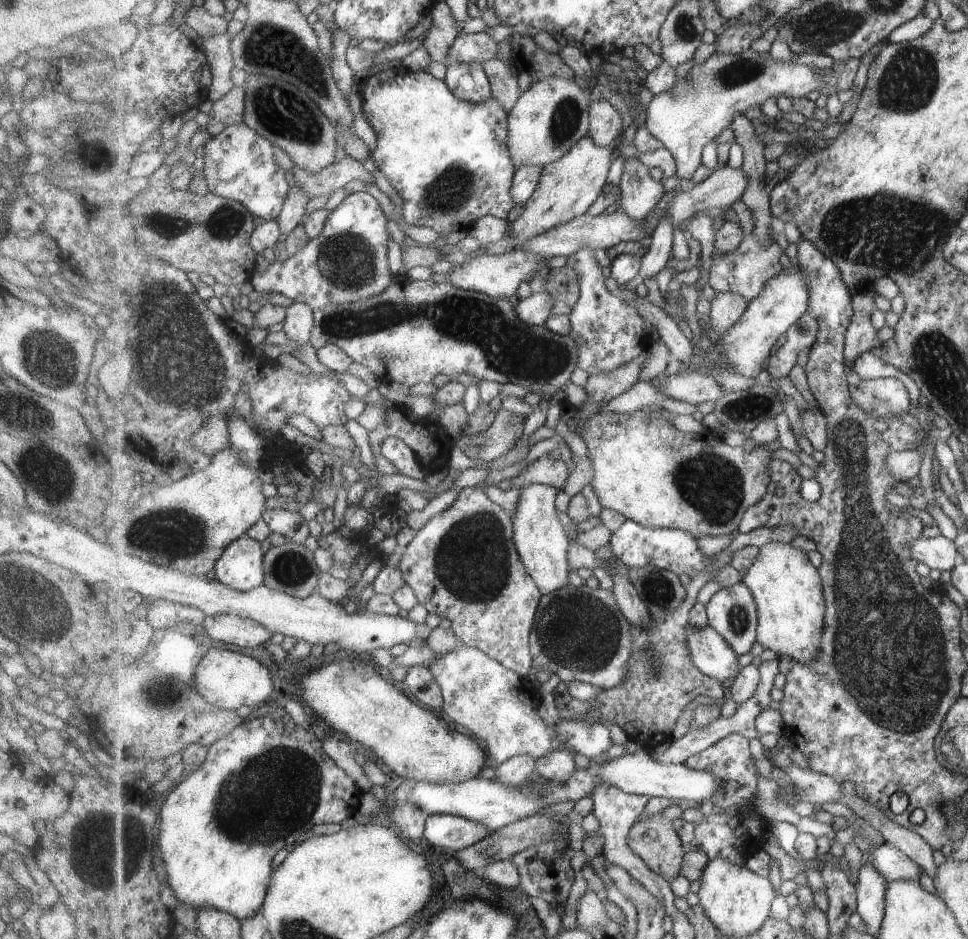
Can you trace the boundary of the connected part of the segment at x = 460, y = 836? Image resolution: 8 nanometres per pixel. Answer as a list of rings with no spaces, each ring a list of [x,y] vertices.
[[[437,814],[426,821],[425,838],[438,851],[461,851],[484,840],[491,832],[464,817]]]

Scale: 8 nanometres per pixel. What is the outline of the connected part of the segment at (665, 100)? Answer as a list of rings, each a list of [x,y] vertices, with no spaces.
[[[768,51],[714,52],[702,64],[695,65],[674,89],[653,96],[646,108],[648,116],[643,126],[673,154],[678,179],[691,180],[703,164],[701,158],[705,146],[730,128],[738,115],[747,114],[751,108],[765,106],[771,98],[776,102],[784,97],[802,98],[813,91],[828,97],[836,95],[837,77],[832,68],[817,74],[810,66],[775,60]]]

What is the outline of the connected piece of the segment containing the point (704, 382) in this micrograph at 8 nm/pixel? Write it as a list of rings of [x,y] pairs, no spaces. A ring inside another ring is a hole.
[[[683,370],[672,376],[665,376],[658,391],[667,398],[694,406],[710,401],[717,402],[727,394],[713,376]]]

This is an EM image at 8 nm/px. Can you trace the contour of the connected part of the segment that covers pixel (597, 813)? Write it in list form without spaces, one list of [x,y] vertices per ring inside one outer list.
[[[599,781],[591,796],[594,801],[593,815],[599,821],[599,834],[606,840],[604,844],[603,857],[607,858],[611,863],[621,866],[628,871],[633,878],[640,884],[643,884],[658,901],[669,917],[677,916],[677,908],[675,908],[675,894],[671,890],[671,884],[663,876],[656,874],[647,864],[629,848],[628,839],[631,830],[637,824],[637,818],[643,814],[647,804],[651,801],[648,795],[633,795],[625,793],[619,788],[612,786],[611,783]]]

